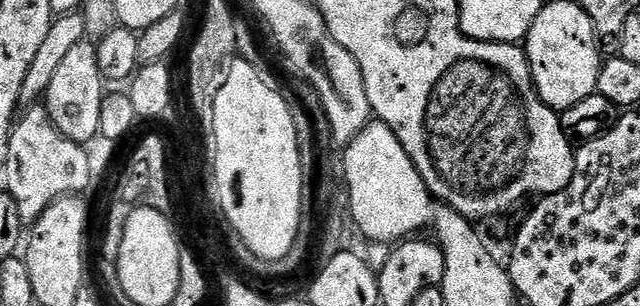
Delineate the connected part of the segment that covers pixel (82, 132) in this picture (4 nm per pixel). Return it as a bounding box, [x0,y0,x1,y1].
[42,40,106,146]

